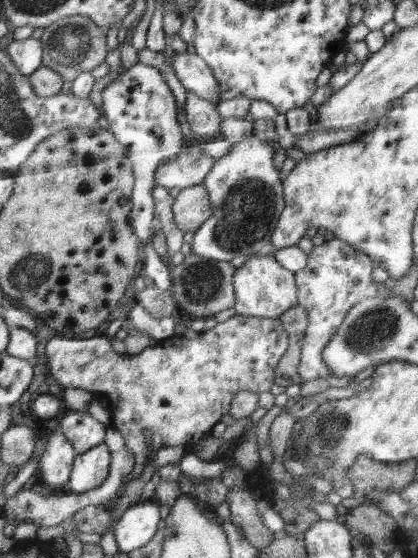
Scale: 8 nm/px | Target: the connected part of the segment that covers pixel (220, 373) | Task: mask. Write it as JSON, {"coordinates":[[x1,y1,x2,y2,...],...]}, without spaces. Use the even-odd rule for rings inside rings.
{"coordinates":[[236,314,226,321,218,322,212,329,200,332,194,339,174,334,137,354,114,353,108,345,107,336,79,339,53,336,46,343,45,354,50,373,58,384,66,388,74,387,98,392,106,398,111,412,111,426,122,434,126,447,133,456,133,470,125,477,123,489,106,503,111,505,122,497,127,483,138,478,144,471,144,467,150,463,152,449,158,451,158,449,182,445,192,450,190,445,198,443,206,431,212,431,212,427,220,421,220,418,228,414,235,393,251,391,260,394,269,391,275,384,276,366,288,346,288,333,278,318,257,318],[144,431,150,431,152,449,148,447]]}

